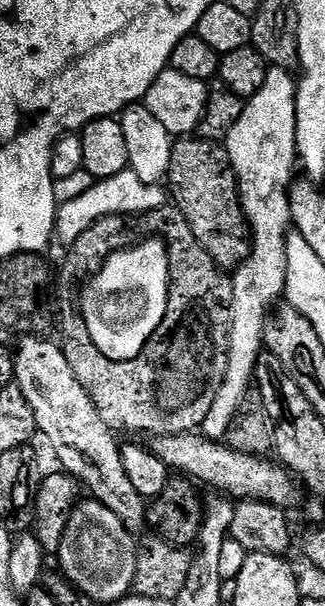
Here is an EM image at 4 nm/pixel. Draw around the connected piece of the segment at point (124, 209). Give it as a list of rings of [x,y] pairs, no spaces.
[[[127,169],[110,179],[94,182],[93,187],[87,189],[87,193],[82,193],[80,197],[75,197],[75,201],[67,201],[58,206],[55,228],[56,242],[70,245],[78,240],[100,218],[111,217],[112,215],[138,217],[147,214],[151,210],[164,207],[166,203],[167,191],[161,183],[143,181],[143,177],[136,175],[132,169]]]

